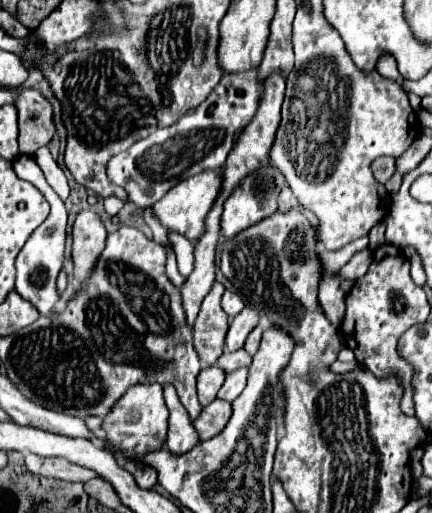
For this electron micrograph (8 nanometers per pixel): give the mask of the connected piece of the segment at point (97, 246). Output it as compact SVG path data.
M82 210L72 226L72 262L74 262L74 278L84 284L100 250L104 250L106 228L98 214L92 210Z

